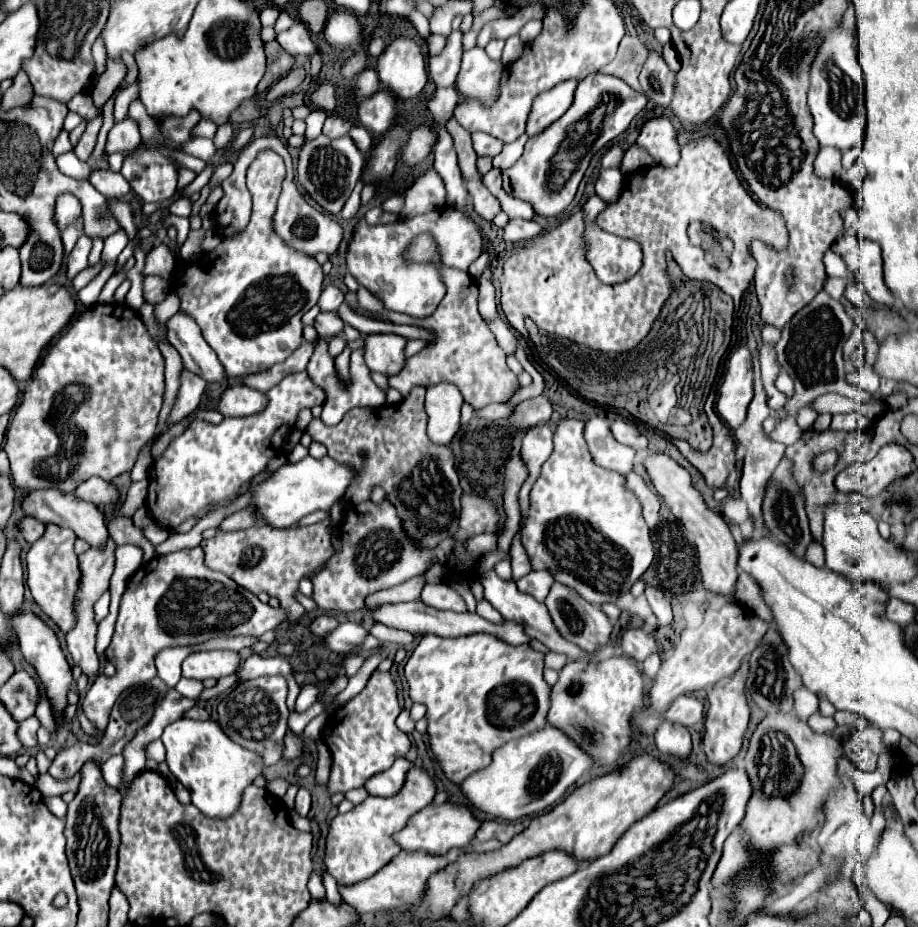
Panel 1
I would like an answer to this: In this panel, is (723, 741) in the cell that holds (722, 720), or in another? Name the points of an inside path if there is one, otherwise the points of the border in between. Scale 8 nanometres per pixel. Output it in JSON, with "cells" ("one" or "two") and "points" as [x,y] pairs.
{"cells":"one","points":[[723,731]]}

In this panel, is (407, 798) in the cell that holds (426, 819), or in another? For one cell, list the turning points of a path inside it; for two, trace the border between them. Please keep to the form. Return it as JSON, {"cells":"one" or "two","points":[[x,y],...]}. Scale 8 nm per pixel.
{"cells":"two","points":[[401,850],[401,847],[392,839],[392,835],[397,830],[404,828],[412,815],[424,809],[424,807],[430,806]]}

